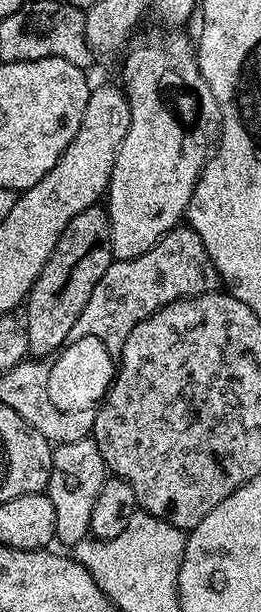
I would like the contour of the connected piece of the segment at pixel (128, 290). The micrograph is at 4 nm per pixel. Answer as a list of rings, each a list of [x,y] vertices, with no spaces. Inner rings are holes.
[[[179,225],[169,231],[148,253],[135,259],[120,259],[111,262],[110,268],[100,277],[96,289],[92,289],[92,297],[88,297],[88,305],[80,313],[76,325],[72,325],[70,339],[82,337],[98,337],[113,357],[121,356],[124,341],[140,321],[144,321],[152,313],[156,313],[164,305],[175,303],[177,299],[191,299],[193,295],[207,295],[209,291],[219,290],[220,280],[216,265],[212,265],[212,257],[208,257],[208,249],[204,249],[204,241],[196,237],[189,225]]]

